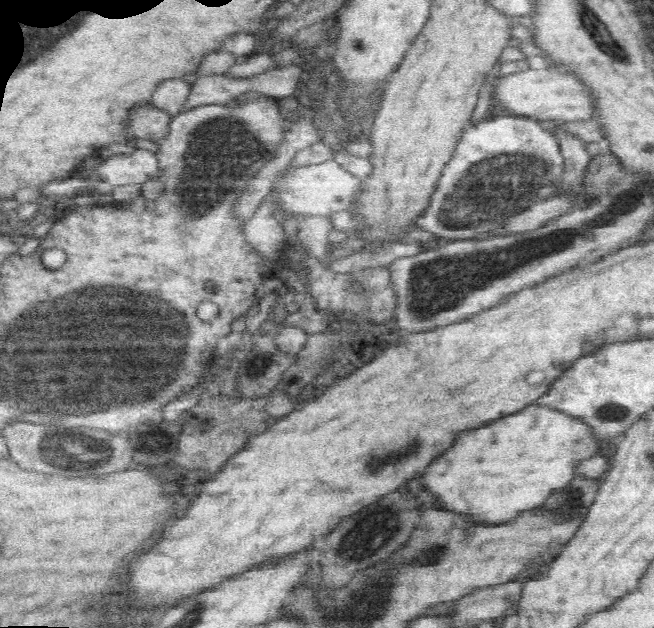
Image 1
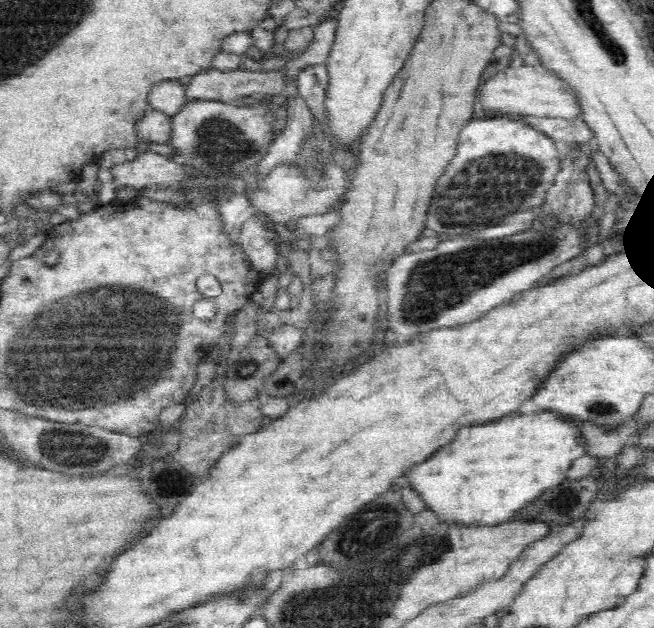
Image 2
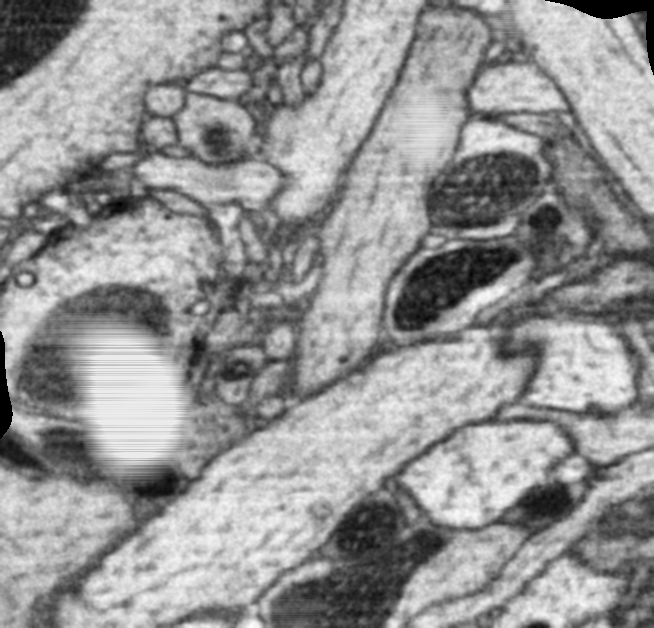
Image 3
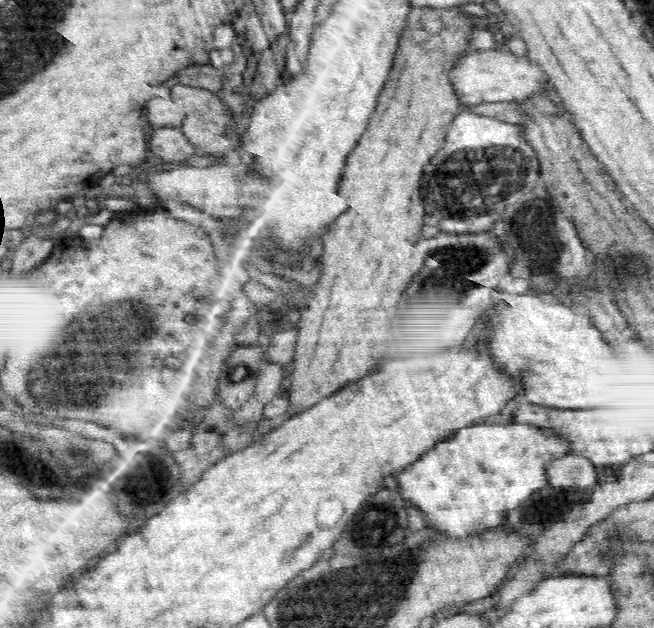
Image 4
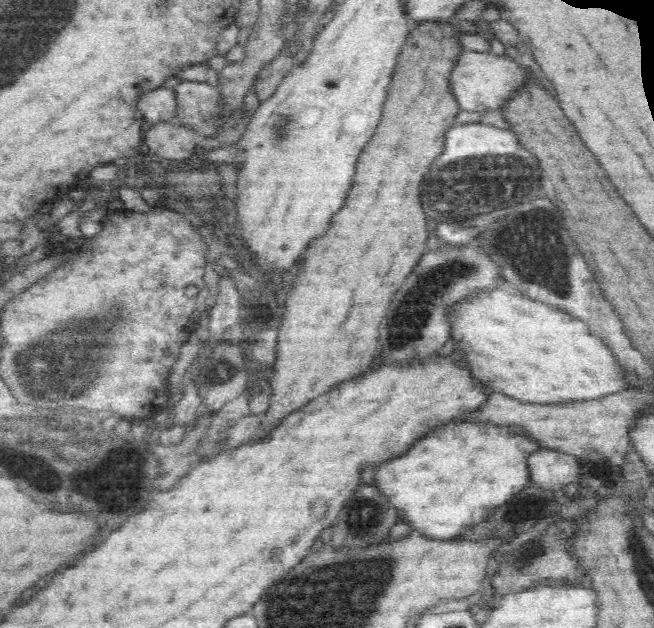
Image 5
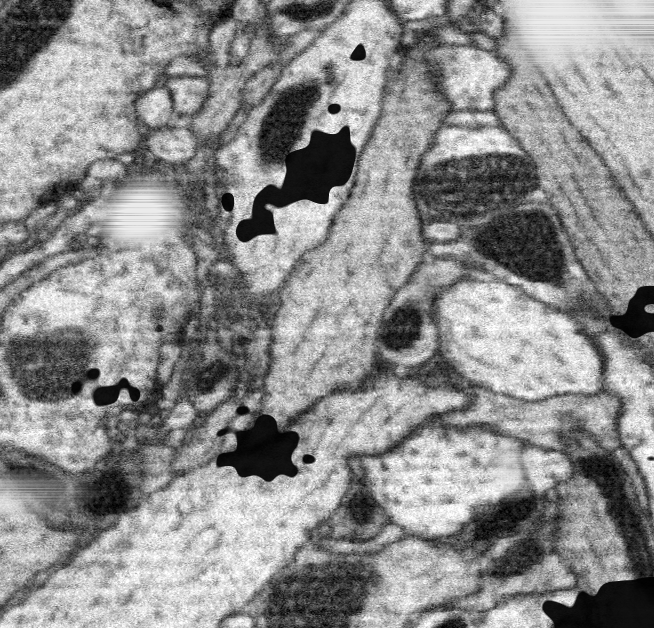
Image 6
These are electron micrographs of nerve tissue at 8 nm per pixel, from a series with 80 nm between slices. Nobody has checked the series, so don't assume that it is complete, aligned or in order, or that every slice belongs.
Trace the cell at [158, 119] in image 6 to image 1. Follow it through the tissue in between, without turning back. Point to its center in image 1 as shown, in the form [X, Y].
[170, 96]

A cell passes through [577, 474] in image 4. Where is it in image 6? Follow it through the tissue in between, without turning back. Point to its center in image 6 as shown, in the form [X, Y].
[545, 469]

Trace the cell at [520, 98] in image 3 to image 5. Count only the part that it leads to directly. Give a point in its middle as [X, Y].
[481, 81]

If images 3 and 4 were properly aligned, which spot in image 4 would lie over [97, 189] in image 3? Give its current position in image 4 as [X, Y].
[102, 197]

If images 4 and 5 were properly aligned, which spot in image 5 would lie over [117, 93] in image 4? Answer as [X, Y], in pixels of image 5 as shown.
[112, 85]

